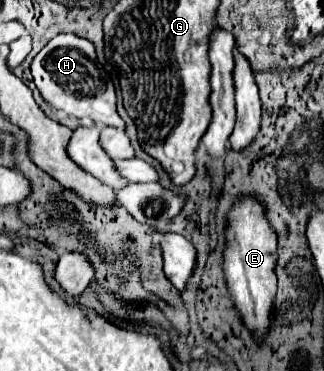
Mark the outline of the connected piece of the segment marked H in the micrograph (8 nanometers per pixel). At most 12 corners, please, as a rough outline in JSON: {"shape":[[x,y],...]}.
{"shape":[[63,33],[31,61],[41,97],[125,129],[115,85],[95,83],[91,41]]}

